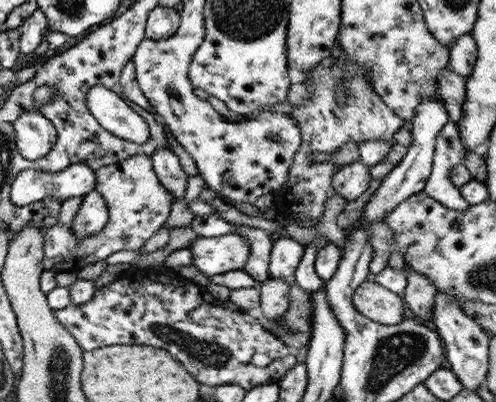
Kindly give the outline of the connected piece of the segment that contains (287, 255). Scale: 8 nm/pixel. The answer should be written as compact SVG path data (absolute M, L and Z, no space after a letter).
M289 236L280 237L271 248L269 276L292 279L304 256L305 246Z

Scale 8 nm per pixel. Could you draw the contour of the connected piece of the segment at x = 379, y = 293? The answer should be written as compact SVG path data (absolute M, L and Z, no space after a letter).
M364 281L354 291L353 302L366 318L381 326L395 325L409 313L403 297L376 281Z

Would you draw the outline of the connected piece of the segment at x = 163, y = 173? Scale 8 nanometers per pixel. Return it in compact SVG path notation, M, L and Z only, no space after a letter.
M160 148L154 150L151 158L153 159L153 166L156 168L158 178L161 179L161 183L175 196L174 201L184 197L189 176L180 166L178 157L170 149Z

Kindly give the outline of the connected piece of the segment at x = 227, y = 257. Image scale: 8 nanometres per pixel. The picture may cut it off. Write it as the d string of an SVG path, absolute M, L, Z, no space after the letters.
M235 232L216 238L196 237L189 249L192 264L208 277L244 268L252 253L248 239Z

